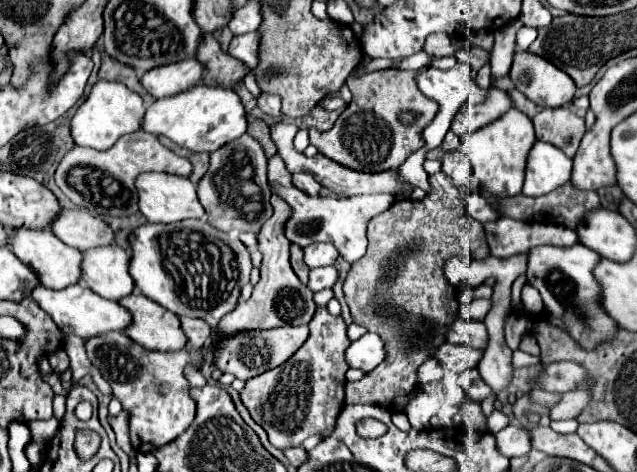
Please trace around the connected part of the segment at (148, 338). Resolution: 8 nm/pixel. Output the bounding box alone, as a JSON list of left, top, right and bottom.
[120,295,188,351]

